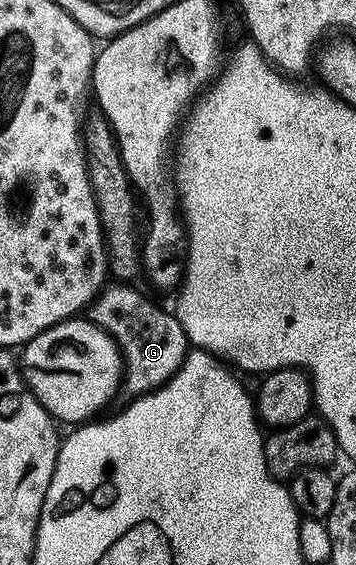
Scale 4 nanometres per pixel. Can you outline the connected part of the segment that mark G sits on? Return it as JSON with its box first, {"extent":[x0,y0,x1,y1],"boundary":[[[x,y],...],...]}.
{"extent":[88,284,188,396],"boundary":[[[130,284],[107,285],[88,308],[88,317],[114,338],[122,354],[121,389],[137,396],[159,390],[178,371],[186,359],[188,343],[177,313],[161,310],[152,299],[132,287]]]}

